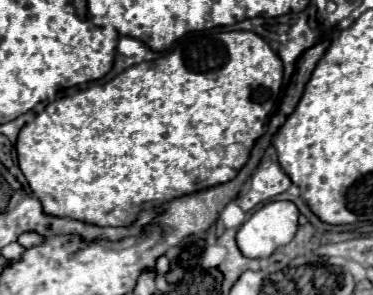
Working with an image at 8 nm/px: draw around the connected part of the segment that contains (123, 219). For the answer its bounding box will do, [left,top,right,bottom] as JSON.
[17,31,283,227]

